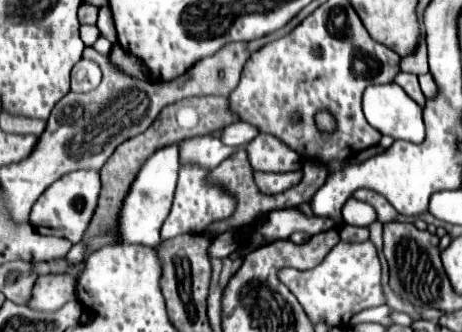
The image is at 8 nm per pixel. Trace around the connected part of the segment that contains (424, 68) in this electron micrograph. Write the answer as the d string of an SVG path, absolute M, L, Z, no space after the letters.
M425 43L419 45L419 49L417 49L415 55L409 55L409 57L403 57L403 59L401 59L401 71L405 71L405 73L413 73L413 75L429 73Z

